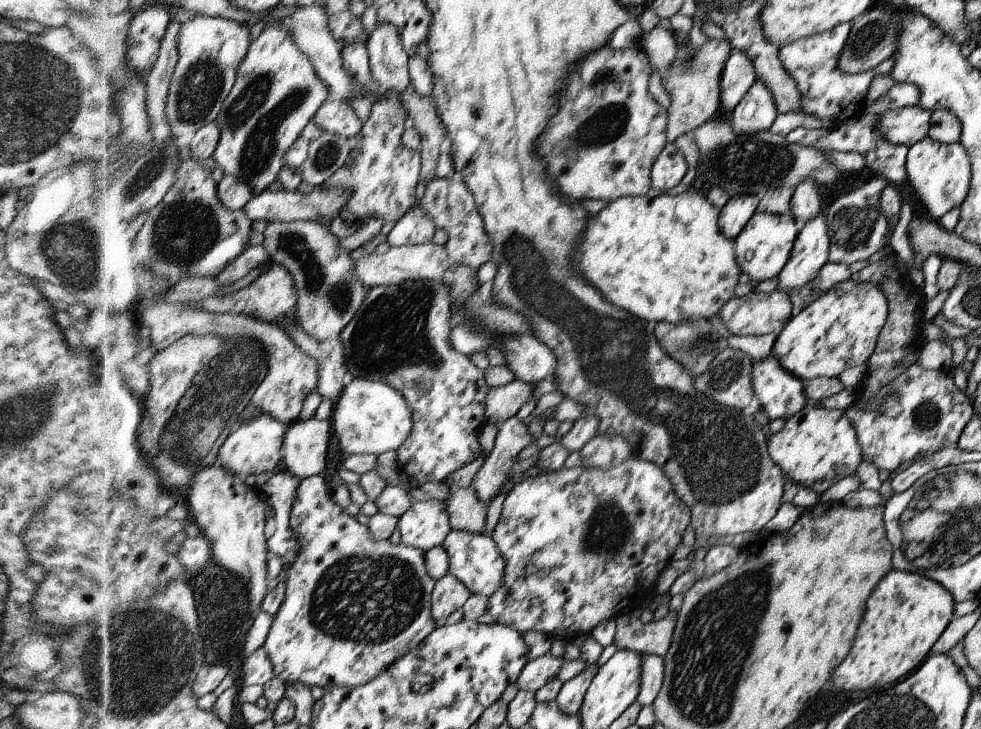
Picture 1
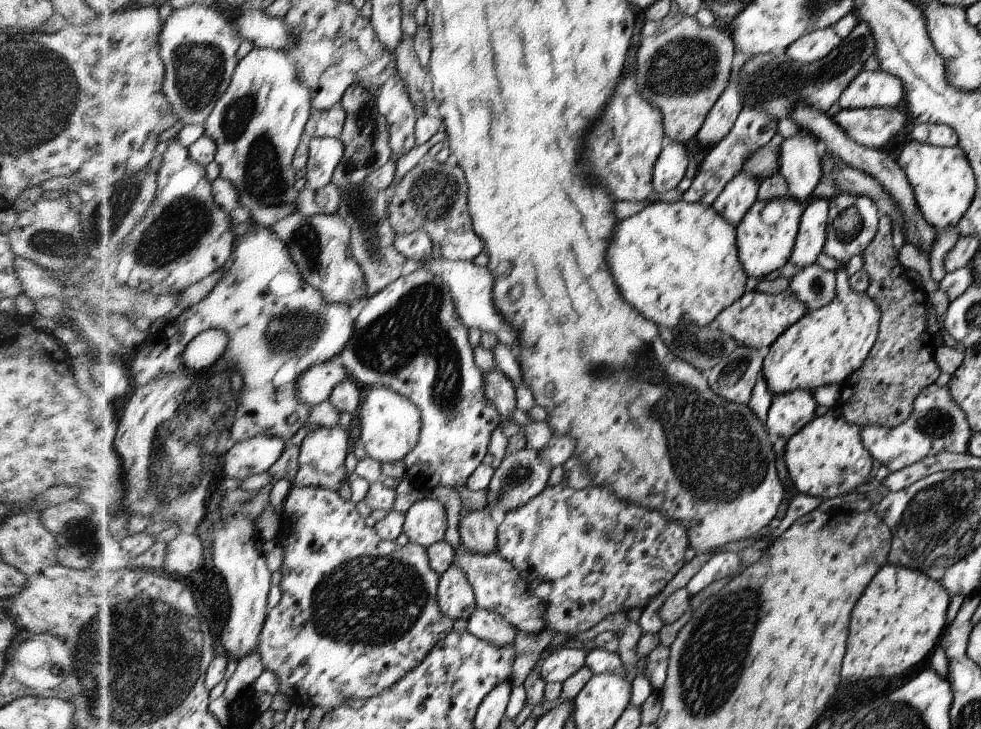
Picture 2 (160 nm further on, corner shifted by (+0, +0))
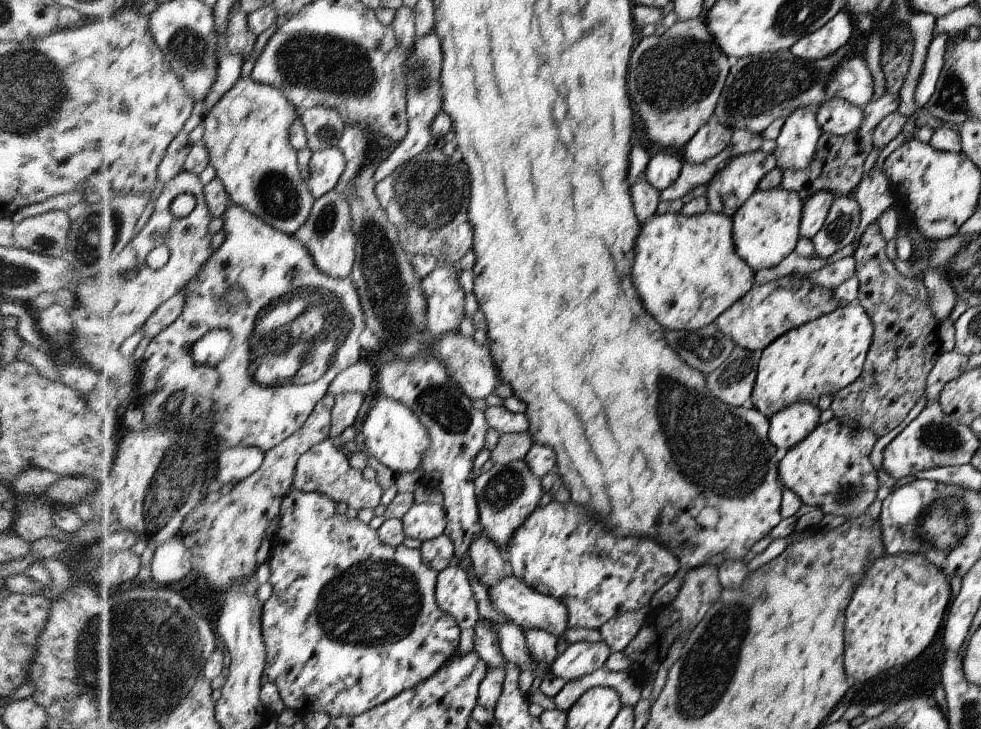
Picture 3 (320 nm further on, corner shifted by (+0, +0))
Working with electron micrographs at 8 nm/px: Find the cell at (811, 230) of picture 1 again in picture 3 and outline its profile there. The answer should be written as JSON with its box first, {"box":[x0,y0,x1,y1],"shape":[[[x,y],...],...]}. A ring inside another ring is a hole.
{"box":[799,190,835,240],"shape":[[[822,190],[814,197],[804,200],[802,228],[799,230],[800,238],[812,240],[820,232],[835,197],[832,192]]]}

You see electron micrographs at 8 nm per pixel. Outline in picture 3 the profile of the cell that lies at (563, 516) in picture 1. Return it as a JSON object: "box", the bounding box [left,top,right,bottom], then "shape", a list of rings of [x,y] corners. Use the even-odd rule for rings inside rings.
{"box":[504,500,680,630],"shape":[[[571,500],[560,504],[552,501],[536,510],[514,530],[504,550],[509,573],[541,594],[560,599],[567,606],[567,628],[599,630],[610,618],[638,610],[649,604],[652,595],[672,580],[680,568],[679,559],[671,551],[646,538],[614,538],[600,524],[592,522],[582,506]]]}

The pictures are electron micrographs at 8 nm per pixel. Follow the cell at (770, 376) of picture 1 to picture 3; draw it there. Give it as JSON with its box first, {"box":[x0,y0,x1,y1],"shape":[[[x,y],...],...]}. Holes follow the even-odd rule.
{"box":[768,402,818,450],"shape":[[[796,402],[790,406],[784,406],[778,413],[770,416],[771,430],[768,438],[778,450],[792,449],[798,445],[818,426],[818,410],[810,402]]]}

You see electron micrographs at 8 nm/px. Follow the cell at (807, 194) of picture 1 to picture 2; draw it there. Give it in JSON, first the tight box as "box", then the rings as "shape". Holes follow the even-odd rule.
{"box":[779,129,821,205],"shape":[[[804,129],[780,146],[779,174],[788,184],[789,196],[805,205],[814,198],[812,192],[820,182],[821,150],[821,142]]]}

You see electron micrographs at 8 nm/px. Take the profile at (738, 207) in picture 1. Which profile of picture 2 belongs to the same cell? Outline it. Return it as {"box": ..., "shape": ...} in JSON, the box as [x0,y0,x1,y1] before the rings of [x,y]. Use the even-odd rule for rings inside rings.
{"box":[712,174,759,226],"shape":[[[739,174],[732,178],[722,193],[714,200],[712,207],[734,226],[747,216],[758,199],[759,182],[754,178]]]}

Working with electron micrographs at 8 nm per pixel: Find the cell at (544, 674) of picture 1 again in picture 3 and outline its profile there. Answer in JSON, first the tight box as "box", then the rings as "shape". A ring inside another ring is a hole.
{"box":[551,640,611,683],"shape":[[[603,640],[600,642],[576,642],[554,660],[551,672],[566,683],[592,674],[606,666],[611,657],[610,648]]]}

